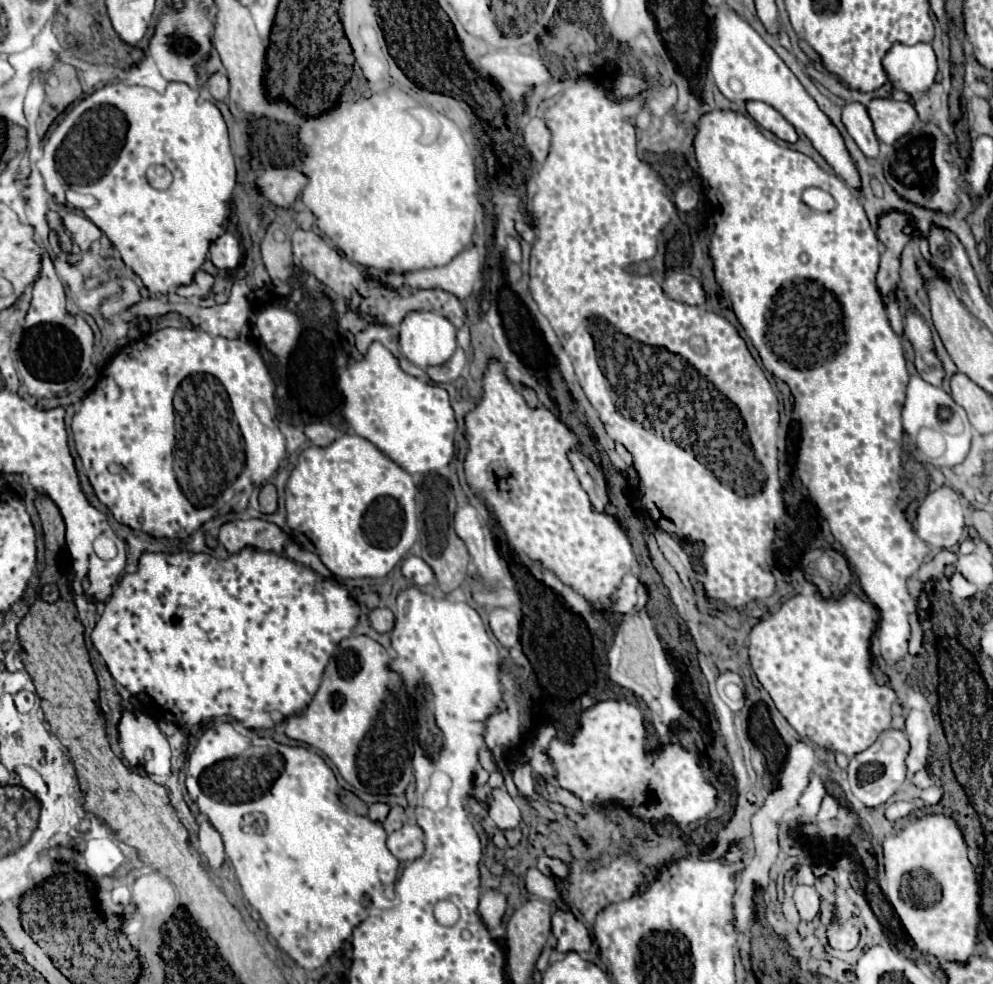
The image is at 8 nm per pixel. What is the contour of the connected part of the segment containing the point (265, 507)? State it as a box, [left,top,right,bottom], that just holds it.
[258,484,276,514]

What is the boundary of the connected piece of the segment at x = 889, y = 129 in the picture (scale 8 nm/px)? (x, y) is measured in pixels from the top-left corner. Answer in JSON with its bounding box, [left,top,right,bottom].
[868,98,918,144]

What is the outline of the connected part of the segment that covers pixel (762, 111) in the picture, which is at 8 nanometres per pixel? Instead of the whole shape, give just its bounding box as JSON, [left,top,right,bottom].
[746,100,798,142]

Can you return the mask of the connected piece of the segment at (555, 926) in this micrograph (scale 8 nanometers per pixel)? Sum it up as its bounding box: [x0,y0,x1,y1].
[552,910,592,952]

